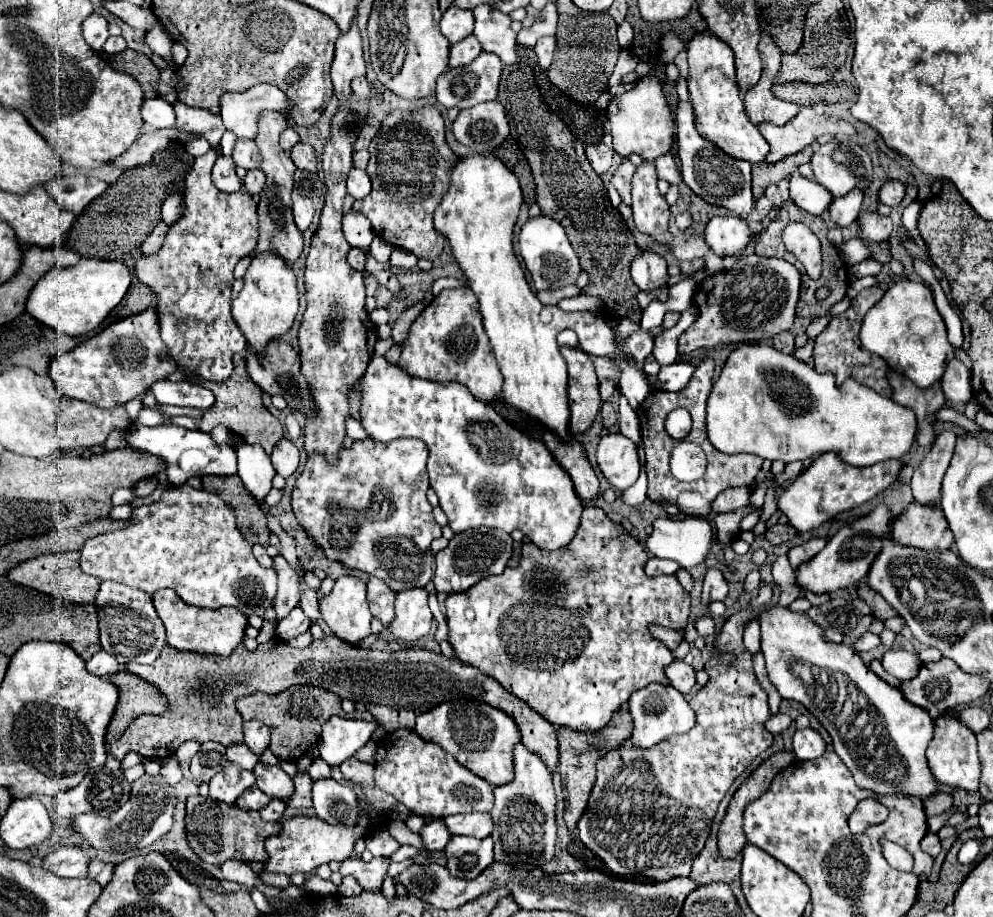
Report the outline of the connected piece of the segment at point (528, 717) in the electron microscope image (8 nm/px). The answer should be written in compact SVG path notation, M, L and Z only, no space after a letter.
M325 634L313 640L303 650L291 648L281 638L271 638L259 644L257 652L249 652L239 644L231 656L201 656L193 652L179 652L173 646L165 646L163 654L151 666L135 664L135 674L157 686L167 696L167 710L159 716L139 716L125 734L107 746L107 754L123 760L127 752L137 752L145 758L167 758L183 742L195 738L199 742L221 742L223 746L243 742L243 718L235 708L239 696L249 696L255 692L279 694L295 684L319 686L335 692L341 700L361 702L367 712L371 712L381 728L395 732L399 728L413 728L415 718L453 698L473 698L487 702L503 712L507 712L519 732L521 742L539 754L549 770L557 768L557 736L553 724L531 710L521 698L503 690L495 678L467 666L459 658L445 658L429 650L399 650L381 652L371 648L353 648L343 644L337 636Z

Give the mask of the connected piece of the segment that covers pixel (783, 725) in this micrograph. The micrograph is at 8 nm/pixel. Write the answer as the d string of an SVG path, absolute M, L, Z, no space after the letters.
M775 714L775 716L771 716L767 720L765 726L767 726L767 730L771 734L781 734L781 732L785 732L789 728L789 724L791 724L791 718L787 714Z

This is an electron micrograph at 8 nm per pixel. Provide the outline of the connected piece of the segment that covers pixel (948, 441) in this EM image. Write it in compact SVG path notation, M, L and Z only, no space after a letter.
M943 430L937 436L931 452L913 472L911 490L913 490L915 502L927 504L927 506L941 504L941 482L943 482L943 474L949 466L949 460L953 456L955 440L957 440L957 436L953 430Z

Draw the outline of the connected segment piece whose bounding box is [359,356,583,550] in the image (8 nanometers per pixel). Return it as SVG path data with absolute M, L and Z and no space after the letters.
M373 356L367 372L359 380L361 390L361 426L369 438L389 442L395 438L421 438L429 446L427 472L431 488L439 496L439 506L449 518L453 532L469 528L489 526L503 532L521 530L543 550L557 550L567 546L577 528L583 512L583 504L573 490L567 472L551 458L547 446L517 428L513 428L501 414L497 414L487 402L479 402L463 384L431 382L409 376L401 366L387 362L383 356Z

